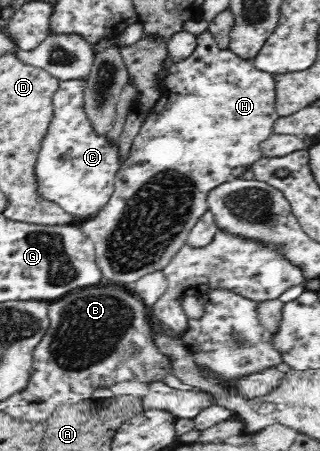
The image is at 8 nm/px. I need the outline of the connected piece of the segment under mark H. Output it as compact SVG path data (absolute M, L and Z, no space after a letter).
M208 31L197 35L197 45L195 45L195 51L185 57L183 61L175 64L173 69L166 75L163 81L163 89L161 97L153 107L151 113L145 117L143 125L140 127L140 131L133 141L129 155L127 159L122 163L120 170L115 176L115 184L113 195L107 205L98 211L95 216L84 219L79 222L79 226L83 233L93 241L96 247L96 262L97 266L101 268L103 279L106 279L109 284L119 285L124 288L130 288L135 281L139 281L144 275L149 275L153 271L162 271L169 261L175 257L175 253L185 245L187 236L196 223L201 219L201 215L205 215L205 211L208 209L207 193L211 189L215 189L217 185L221 185L233 179L232 172L239 167L249 167L253 165L258 159L263 158L261 151L261 143L266 141L273 133L272 129L275 121L279 117L276 112L276 85L274 81L274 75L267 72L262 72L253 65L252 60L245 59L233 54L229 48L221 49L217 45L215 38Z

